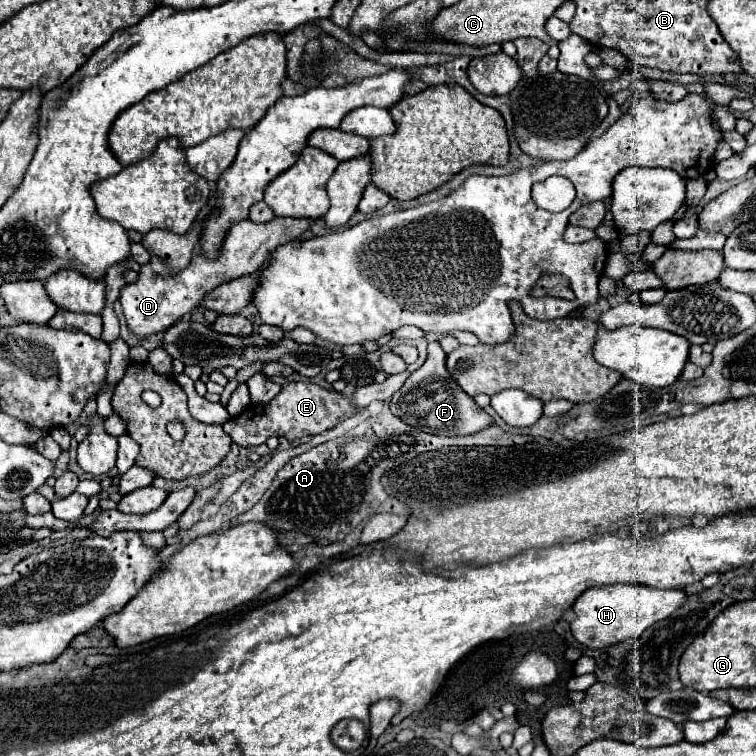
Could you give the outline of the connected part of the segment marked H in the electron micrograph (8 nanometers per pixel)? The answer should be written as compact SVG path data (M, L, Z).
M617 583L605 587L587 589L573 605L573 621L571 633L585 647L599 649L607 645L615 645L627 639L641 635L647 627L655 625L661 619L667 619L687 601L687 593L683 589L657 589L647 585L633 583Z

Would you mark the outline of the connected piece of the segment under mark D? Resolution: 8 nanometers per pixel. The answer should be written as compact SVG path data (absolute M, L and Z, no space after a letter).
M275 217L269 223L253 223L251 219L243 219L233 223L223 239L223 245L215 259L205 257L203 253L195 253L191 263L183 271L173 271L161 259L153 257L149 265L143 265L139 271L139 281L135 285L125 285L121 289L121 307L127 321L127 327L133 335L145 339L157 333L165 333L173 323L177 323L183 315L191 313L199 305L203 305L205 295L217 289L219 285L255 273L265 261L269 261L273 249L295 241L303 231L307 231L313 221L305 219L281 219Z

